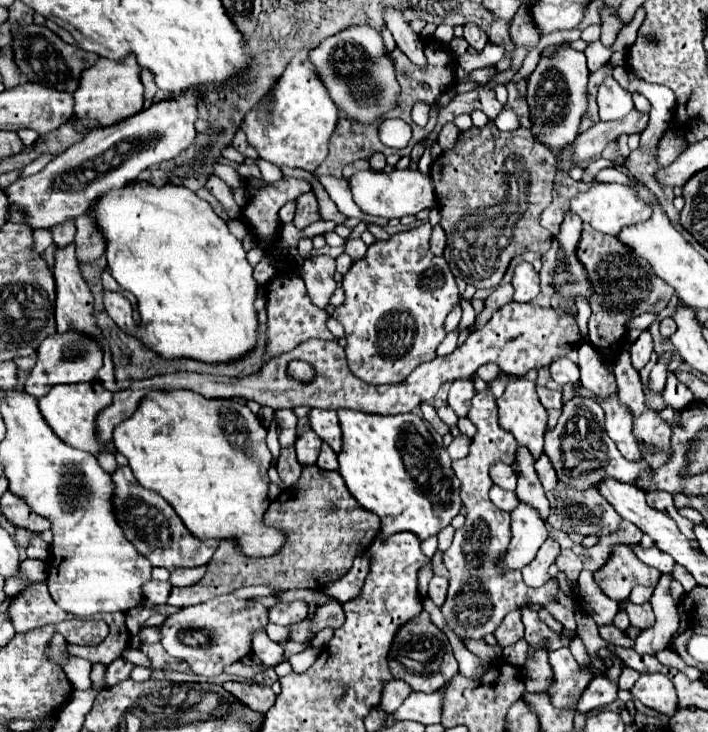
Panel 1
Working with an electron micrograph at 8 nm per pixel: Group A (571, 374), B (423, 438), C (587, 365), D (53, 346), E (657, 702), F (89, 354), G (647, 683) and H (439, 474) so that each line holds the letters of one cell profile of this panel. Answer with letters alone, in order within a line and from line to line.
A
B H
C
D F
E G

